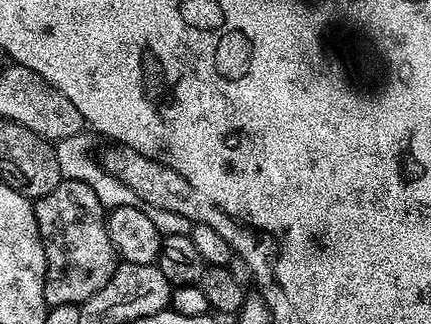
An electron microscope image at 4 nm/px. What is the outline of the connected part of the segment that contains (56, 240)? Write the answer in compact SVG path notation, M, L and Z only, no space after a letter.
M64 179L55 191L36 198L33 210L45 252L45 304L80 306L107 284L119 264L109 238L107 210L87 183Z

